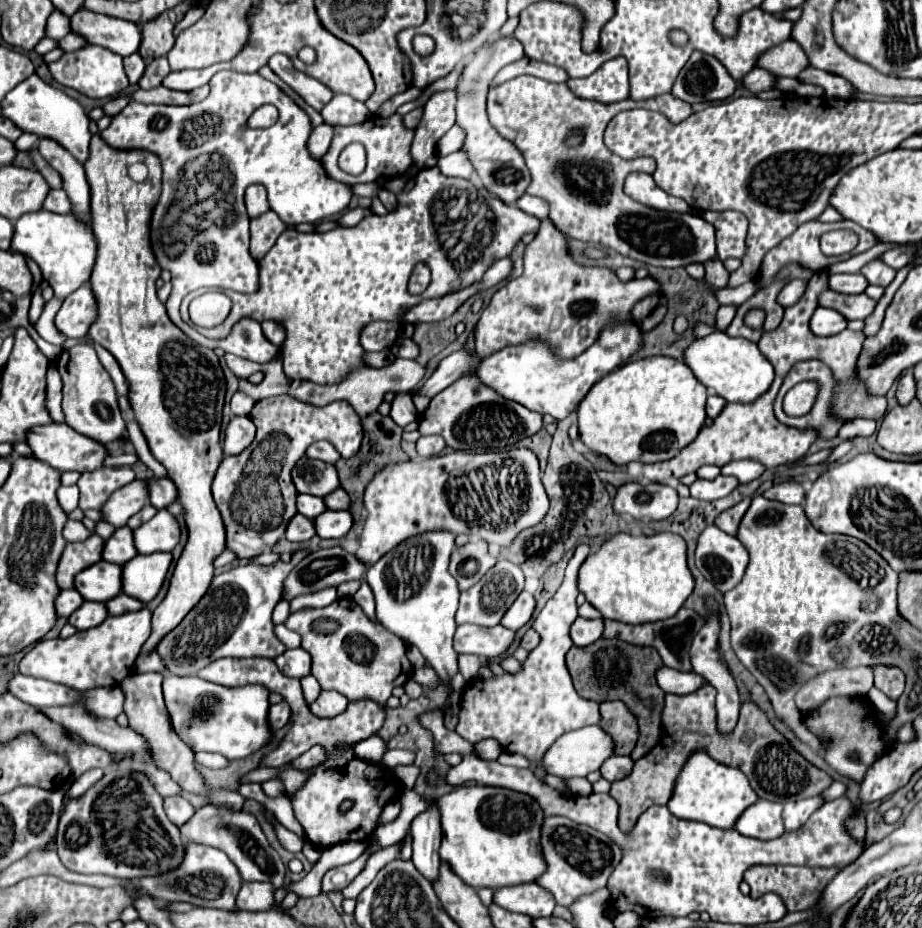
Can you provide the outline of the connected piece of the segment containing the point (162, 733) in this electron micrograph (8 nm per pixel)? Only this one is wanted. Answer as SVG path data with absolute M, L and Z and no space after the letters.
M131 673L129 677L125 677L125 681L121 681L121 691L125 693L125 715L129 719L129 727L137 729L137 733L141 733L147 741L149 741L149 749L153 749L153 753L157 753L157 757L153 757L153 763L159 769L165 769L171 773L173 781L177 781L177 785L189 793L201 795L205 797L207 805L221 805L225 809L241 809L243 807L243 797L235 791L227 791L227 789L213 789L205 783L203 775L197 771L195 763L193 763L193 751L189 749L189 745L185 745L177 733L171 727L171 721L167 719L167 709L163 703L163 693L161 693L161 681L163 675L161 673Z

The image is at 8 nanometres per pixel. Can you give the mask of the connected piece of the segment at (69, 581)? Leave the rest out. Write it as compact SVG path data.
M89 535L85 541L67 543L59 565L57 565L57 585L59 589L73 589L73 579L79 571L91 567L93 563L101 561L103 539L99 535Z

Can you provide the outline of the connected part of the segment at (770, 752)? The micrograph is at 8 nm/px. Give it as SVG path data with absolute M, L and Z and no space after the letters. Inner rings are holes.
M705 683L693 695L665 695L659 743L645 757L635 761L629 777L613 781L609 789L609 795L619 803L619 825L623 831L631 831L639 815L651 805L667 805L679 769L682 769L689 755L697 749L707 749L707 753L717 763L741 769L759 799L781 803L807 799L819 795L831 785L831 777L813 767L795 749L791 749L789 741L779 731L775 731L767 715L755 703L747 701L741 705L739 723L731 733L719 733L715 713L715 689L709 683Z

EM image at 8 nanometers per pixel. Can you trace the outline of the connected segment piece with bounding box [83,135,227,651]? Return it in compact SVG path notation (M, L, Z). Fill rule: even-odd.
M99 135L91 137L89 161L85 161L87 181L91 185L91 227L97 241L97 259L91 273L91 289L97 299L97 317L93 327L89 327L89 337L103 345L119 363L127 383L129 383L129 403L135 419L149 443L153 457L167 469L167 477L177 487L177 501L183 505L183 519L187 525L187 543L171 575L171 583L165 599L153 611L153 633L147 639L143 651L153 651L157 643L175 629L183 617L197 605L205 595L213 579L213 559L225 549L225 527L211 497L211 481L217 473L219 461L223 459L223 447L219 441L221 431L221 411L225 403L225 375L219 365L219 357L213 349L203 347L189 339L177 325L167 317L165 305L157 299L155 281L161 273L153 251L149 247L149 219L151 211L161 193L161 161L149 151L117 151L111 149ZM133 163L145 163L149 175L143 183L129 179L127 169Z

